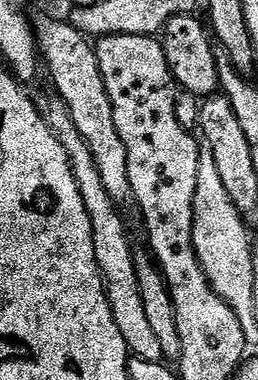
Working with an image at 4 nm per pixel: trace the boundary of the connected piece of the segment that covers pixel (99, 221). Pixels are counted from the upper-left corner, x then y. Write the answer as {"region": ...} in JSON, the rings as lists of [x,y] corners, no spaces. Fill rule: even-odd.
{"region":[[[58,100],[52,102],[52,106],[45,110],[45,117],[48,126],[51,127],[51,133],[57,136],[61,148],[65,148],[67,158],[71,162],[71,171],[77,180],[77,188],[81,192],[81,200],[85,200],[85,212],[89,212],[89,220],[93,228],[93,252],[97,256],[97,268],[100,276],[103,277],[103,291],[107,293],[113,320],[117,328],[121,328],[121,336],[125,336],[125,344],[134,357],[144,358],[150,362],[163,362],[161,345],[145,316],[145,308],[141,305],[139,286],[136,284],[134,257],[131,251],[129,252],[129,242],[125,238],[126,223],[116,210],[109,192],[105,192],[105,186],[101,184],[97,172],[97,164],[92,160],[85,140],[81,140],[81,132],[77,132],[77,124],[73,124],[67,107]]]}

